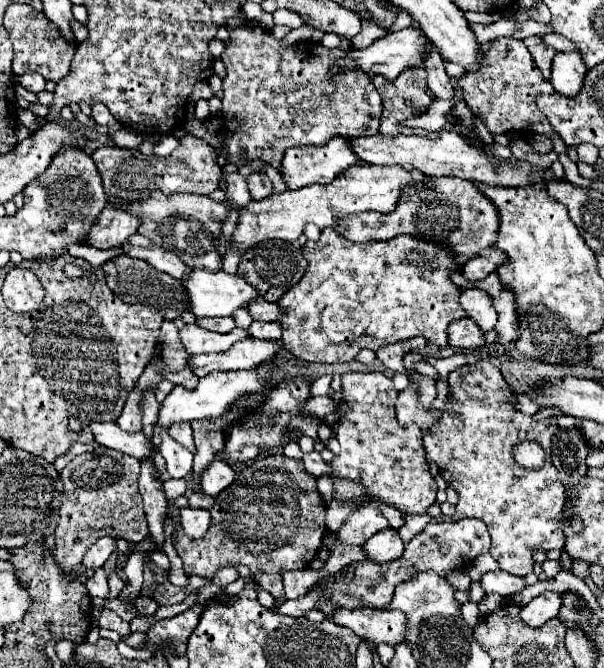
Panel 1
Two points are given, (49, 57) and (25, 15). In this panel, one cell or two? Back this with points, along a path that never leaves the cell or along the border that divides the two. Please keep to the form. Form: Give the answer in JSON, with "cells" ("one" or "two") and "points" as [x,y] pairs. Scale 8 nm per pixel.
{"cells":"one","points":[[38,36]]}

